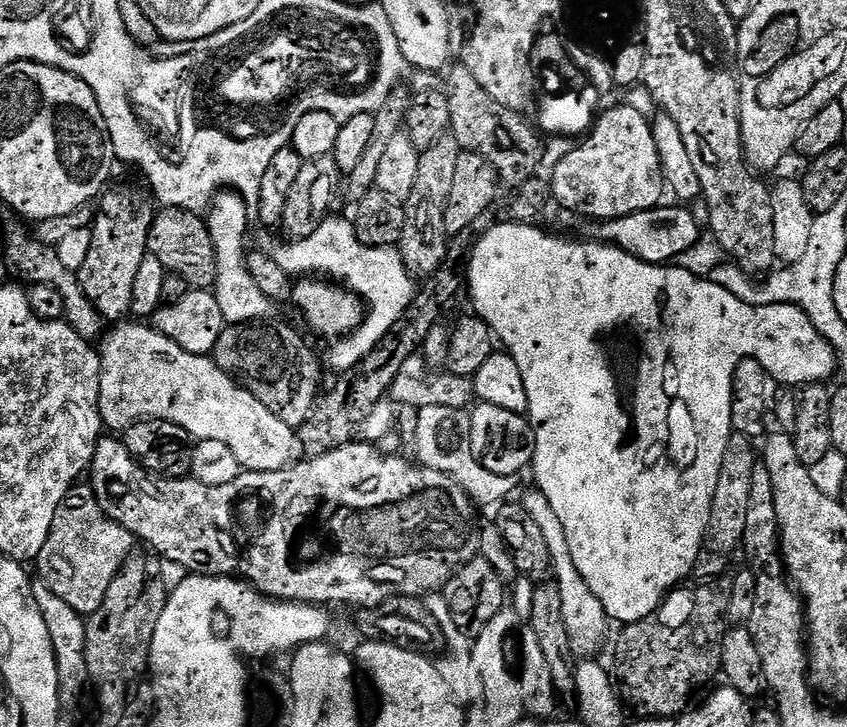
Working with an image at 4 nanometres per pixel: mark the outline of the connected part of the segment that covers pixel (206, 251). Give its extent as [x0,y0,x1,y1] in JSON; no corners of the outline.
[147,207,217,289]

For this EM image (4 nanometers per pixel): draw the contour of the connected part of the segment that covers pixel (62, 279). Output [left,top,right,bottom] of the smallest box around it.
[2,226,104,341]

